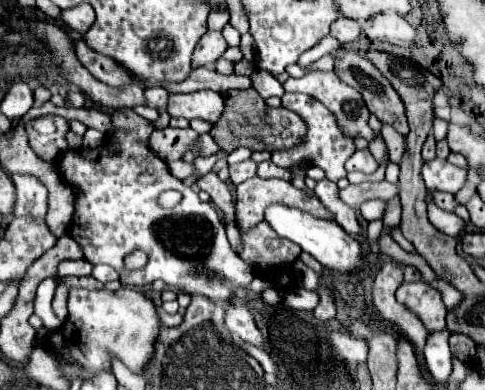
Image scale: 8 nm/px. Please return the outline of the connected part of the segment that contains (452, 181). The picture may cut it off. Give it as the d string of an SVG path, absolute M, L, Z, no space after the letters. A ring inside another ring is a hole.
M434 158L430 162L424 162L422 178L430 190L456 194L466 184L466 170L452 166L448 160Z

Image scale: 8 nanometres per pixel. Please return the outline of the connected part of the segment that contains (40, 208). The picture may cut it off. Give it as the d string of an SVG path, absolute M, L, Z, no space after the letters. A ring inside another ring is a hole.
M12 174L12 182L16 186L16 218L44 218L48 208L48 190L34 176Z

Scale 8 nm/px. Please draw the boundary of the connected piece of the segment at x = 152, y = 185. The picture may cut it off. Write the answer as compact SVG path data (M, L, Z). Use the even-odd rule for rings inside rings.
M114 110L110 114L110 120L114 132L110 132L100 146L66 150L64 158L58 158L58 166L56 166L62 178L76 190L70 236L76 238L76 242L80 244L84 258L90 264L112 266L120 274L122 286L138 288L144 284L152 284L154 280L164 280L174 290L188 292L188 294L202 294L214 302L246 304L248 284L254 278L254 270L230 248L224 224L216 208L208 202L202 202L192 188L184 186L182 180L174 178L168 172L166 162L158 158L158 154L148 144L148 138L154 130L150 120L140 118L132 110ZM168 188L182 192L182 202L172 210L164 210L156 202L158 194ZM134 250L146 252L148 262L140 270L126 270L124 258Z

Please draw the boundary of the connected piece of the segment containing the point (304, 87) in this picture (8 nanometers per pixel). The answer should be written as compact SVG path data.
M308 72L298 80L290 78L290 80L284 82L284 90L286 92L304 92L304 94L310 94L310 96L318 98L336 116L336 122L338 122L338 126L340 126L346 138L352 138L352 140L366 138L368 142L372 142L376 138L377 132L368 125L370 110L366 108L366 104L362 100L362 94L356 88L348 86L346 82L340 82L340 78L336 78L334 72Z

